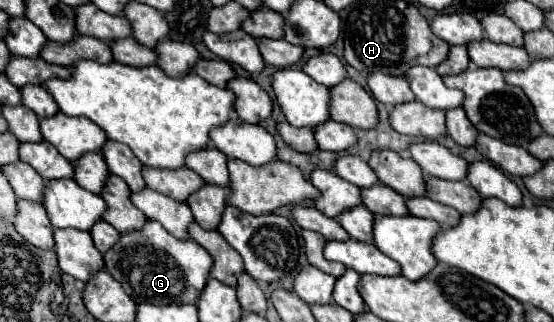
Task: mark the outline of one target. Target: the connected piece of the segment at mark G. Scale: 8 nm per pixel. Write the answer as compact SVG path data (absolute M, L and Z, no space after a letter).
M148 220L140 232L124 234L118 244L104 254L106 272L116 278L136 304L196 304L210 280L212 256L194 240L178 240L158 222Z

